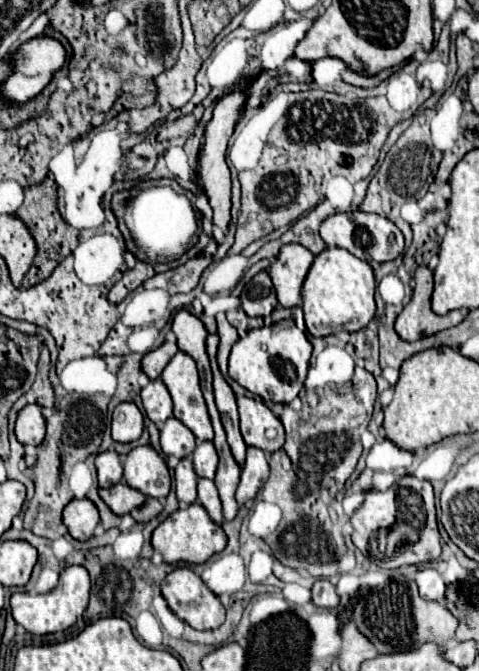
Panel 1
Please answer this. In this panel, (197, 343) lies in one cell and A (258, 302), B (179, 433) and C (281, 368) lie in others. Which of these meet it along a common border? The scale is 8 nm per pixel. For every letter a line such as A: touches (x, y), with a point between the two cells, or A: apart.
A: apart
B: apart
C: apart

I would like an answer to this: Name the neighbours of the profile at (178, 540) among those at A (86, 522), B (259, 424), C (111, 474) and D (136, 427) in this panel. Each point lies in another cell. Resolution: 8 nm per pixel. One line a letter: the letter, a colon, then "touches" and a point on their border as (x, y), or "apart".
A: apart
B: apart
C: apart
D: apart

